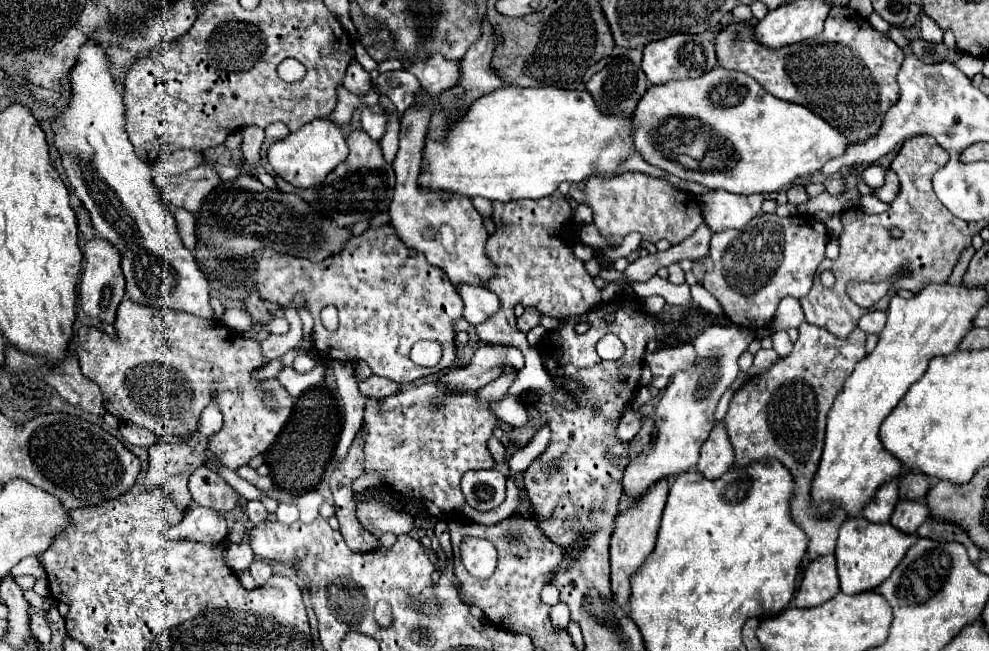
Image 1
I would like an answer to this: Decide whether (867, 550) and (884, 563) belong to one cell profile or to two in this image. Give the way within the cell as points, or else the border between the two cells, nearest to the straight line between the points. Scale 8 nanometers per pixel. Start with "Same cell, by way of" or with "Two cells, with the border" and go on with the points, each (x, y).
Same cell, by way of (875, 557)

